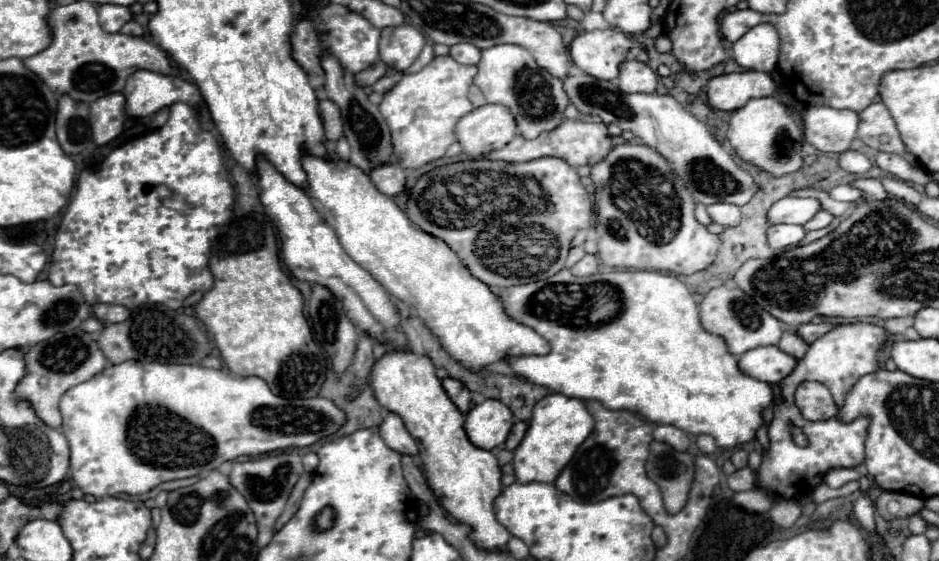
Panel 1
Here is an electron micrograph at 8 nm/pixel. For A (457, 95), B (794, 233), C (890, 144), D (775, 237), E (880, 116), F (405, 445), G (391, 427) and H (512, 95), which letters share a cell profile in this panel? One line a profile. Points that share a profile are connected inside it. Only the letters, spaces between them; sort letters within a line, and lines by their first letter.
A
B D
C E
F G
H

